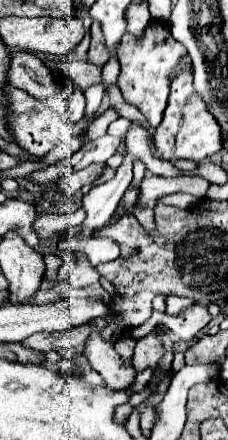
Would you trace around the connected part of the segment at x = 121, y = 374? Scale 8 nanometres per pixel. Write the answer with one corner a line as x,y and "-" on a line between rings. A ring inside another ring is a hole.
91,322
91,332
87,336
83,352
89,360
89,364
93,366
93,370
97,370
103,376
103,380
109,388
123,390
123,388
131,386
131,382
135,378
135,368
123,364
115,346
111,342
103,340
101,330
93,322

